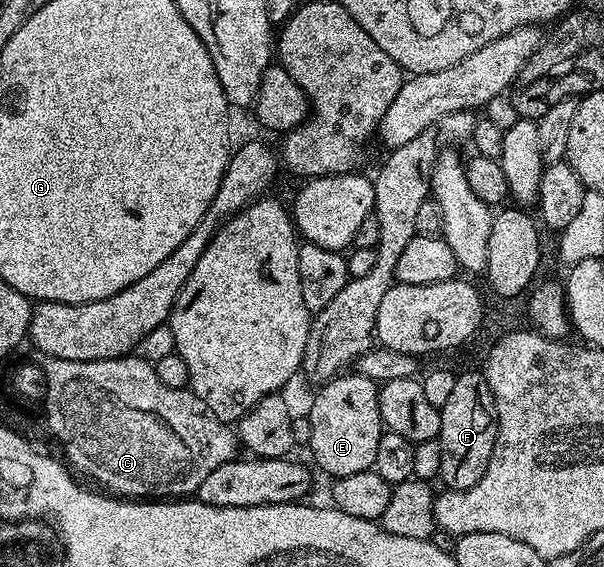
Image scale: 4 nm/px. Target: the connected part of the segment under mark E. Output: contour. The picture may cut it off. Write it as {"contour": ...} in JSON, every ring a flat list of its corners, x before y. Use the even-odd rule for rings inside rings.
{"contour":[[343,373,321,384,310,403,308,414,312,421,312,437,308,450,314,454,313,466,334,479,348,477,348,473,369,471,376,461,376,449,383,433,379,384,357,373]]}

